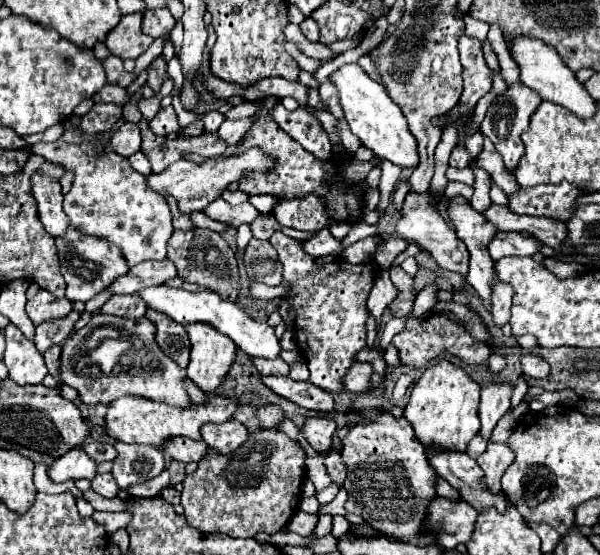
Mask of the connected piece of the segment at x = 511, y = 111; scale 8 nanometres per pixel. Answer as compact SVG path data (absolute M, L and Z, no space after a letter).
M514 83L514 85L508 85L508 89L502 95L498 95L486 111L480 131L494 143L496 151L502 155L504 165L508 169L514 169L518 165L520 157L524 155L524 143L522 143L520 135L528 129L532 111L536 111L536 107L540 103L542 103L542 99L540 99L540 95L536 95L536 91L532 91L530 87L524 87L524 83Z

